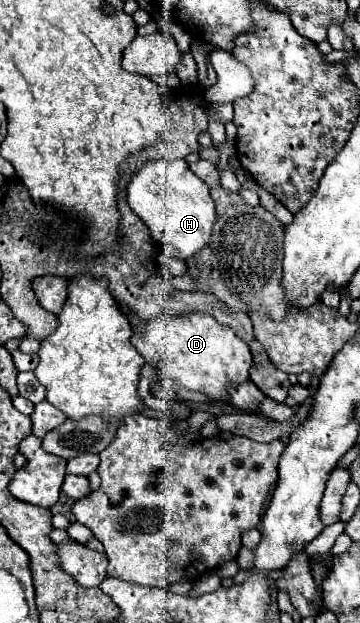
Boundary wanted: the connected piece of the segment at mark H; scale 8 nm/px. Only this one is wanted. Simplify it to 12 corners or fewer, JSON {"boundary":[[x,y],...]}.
{"boundary":[[185,160],[139,166],[127,204],[173,258],[211,238],[215,204]]}

